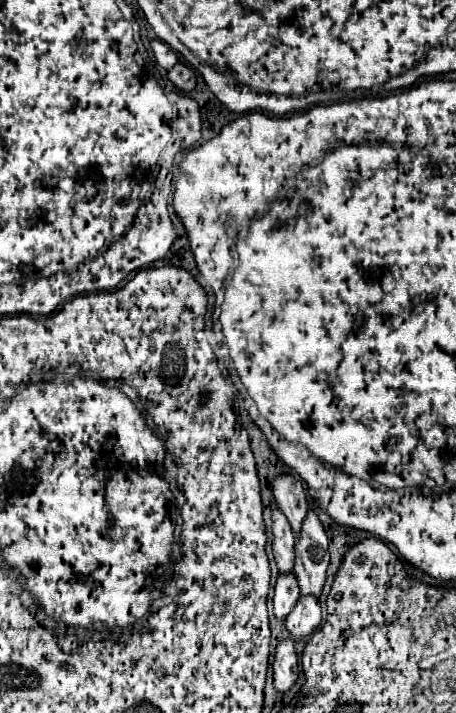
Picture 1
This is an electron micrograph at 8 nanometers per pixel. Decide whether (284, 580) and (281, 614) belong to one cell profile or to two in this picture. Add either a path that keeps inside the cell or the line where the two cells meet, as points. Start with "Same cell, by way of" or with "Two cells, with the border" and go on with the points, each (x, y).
Same cell, by way of (279, 609)

